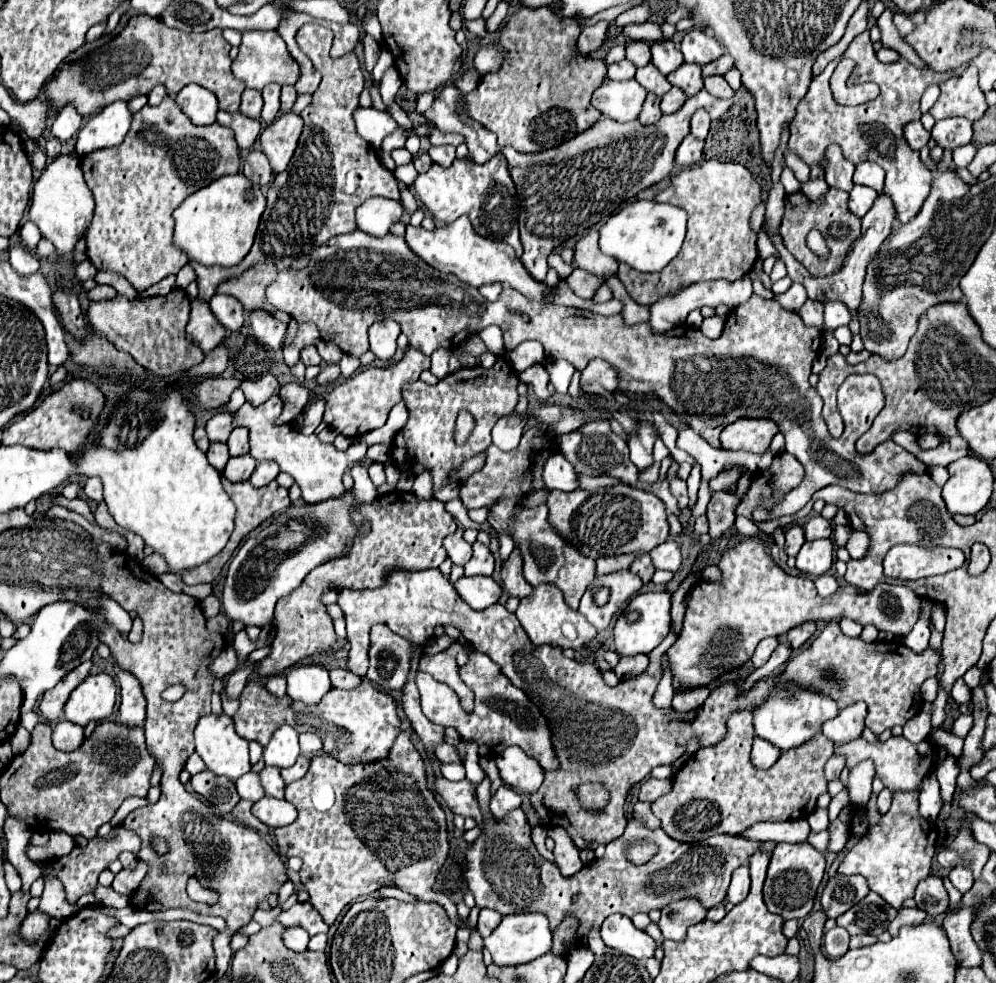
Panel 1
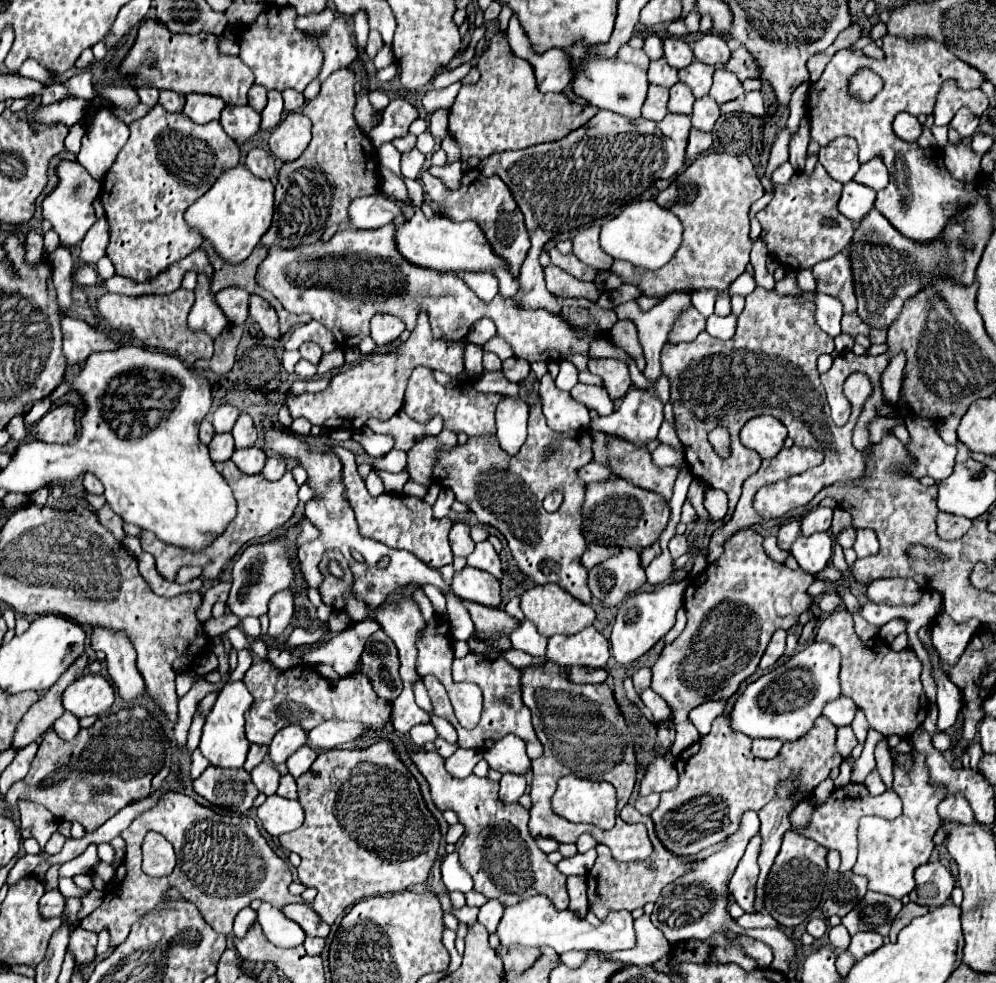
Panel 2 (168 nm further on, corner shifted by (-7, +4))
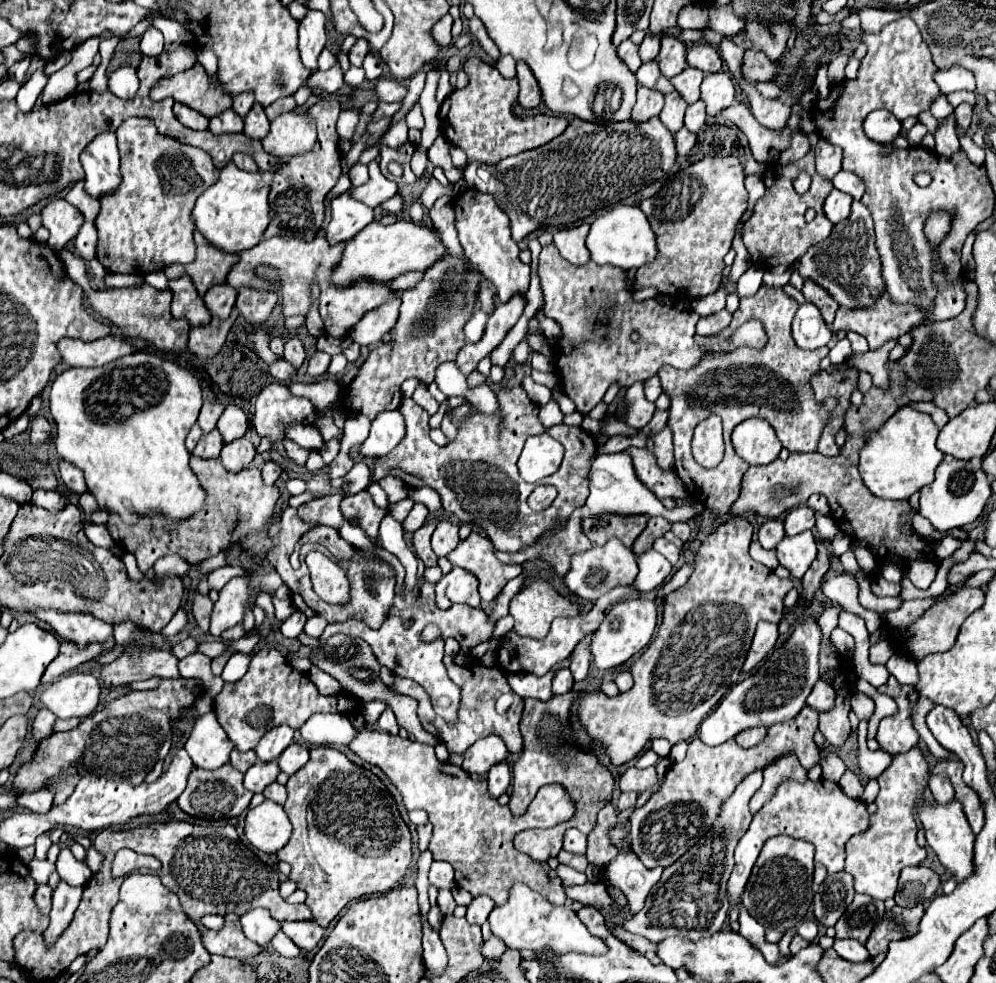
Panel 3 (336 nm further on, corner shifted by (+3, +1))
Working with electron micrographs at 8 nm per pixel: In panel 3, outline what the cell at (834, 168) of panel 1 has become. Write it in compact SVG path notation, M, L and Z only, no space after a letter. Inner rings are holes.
M819 139L815 155L817 155L817 173L819 175L833 179L841 171L841 159L843 159L841 147L831 145L825 139Z

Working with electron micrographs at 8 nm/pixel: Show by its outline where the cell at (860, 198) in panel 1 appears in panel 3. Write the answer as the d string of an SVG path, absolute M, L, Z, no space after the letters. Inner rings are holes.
M833 189L833 191L827 195L825 203L823 203L823 211L825 211L825 215L827 215L827 219L829 219L831 223L839 223L839 221L843 221L843 219L849 217L849 213L851 213L851 203L853 203L853 199L851 199L849 195Z

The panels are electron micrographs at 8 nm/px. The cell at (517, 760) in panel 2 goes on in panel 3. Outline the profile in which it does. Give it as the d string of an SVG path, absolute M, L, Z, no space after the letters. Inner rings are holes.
M487 735L485 739L479 739L465 751L465 761L461 767L467 773L481 775L481 773L487 773L493 765L505 761L507 755L509 751L505 743L497 735Z

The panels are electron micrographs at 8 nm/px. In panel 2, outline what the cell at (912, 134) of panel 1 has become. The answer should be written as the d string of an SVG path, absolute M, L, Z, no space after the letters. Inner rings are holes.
M901 112L895 118L895 122L893 122L893 130L895 130L895 134L901 140L905 140L905 142L917 142L917 138L923 132L923 124L915 116L911 116L907 112Z

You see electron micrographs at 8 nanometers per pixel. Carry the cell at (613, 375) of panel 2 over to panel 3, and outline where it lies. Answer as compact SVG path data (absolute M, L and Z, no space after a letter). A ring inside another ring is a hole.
M553 243L545 245L541 251L537 275L543 291L543 305L539 309L561 327L561 339L557 341L559 349L553 359L561 377L561 389L581 415L587 415L613 383L629 387L637 381L651 379L663 365L689 369L707 353L729 353L737 347L761 349L767 343L763 323L751 319L725 343L697 345L693 335L699 315L693 309L679 311L677 307L663 305L655 299L649 299L649 303L633 301L633 287L627 289L627 273L623 269L609 265L601 267L593 261L579 267L571 265L559 255ZM633 331L639 335L637 341L631 339Z

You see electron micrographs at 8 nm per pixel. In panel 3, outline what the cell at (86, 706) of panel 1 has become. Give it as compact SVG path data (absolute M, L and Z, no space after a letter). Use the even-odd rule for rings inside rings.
M71 673L53 681L41 693L41 703L59 719L85 719L95 711L99 691L99 681L93 675Z

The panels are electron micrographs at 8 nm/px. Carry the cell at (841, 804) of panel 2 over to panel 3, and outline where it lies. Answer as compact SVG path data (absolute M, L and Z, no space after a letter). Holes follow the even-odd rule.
M787 779L777 787L775 795L753 815L753 821L751 821L747 833L741 837L741 841L735 849L735 869L729 877L727 891L729 891L731 899L735 901L735 905L741 911L741 917L739 917L741 929L739 929L739 933L747 941L751 941L753 947L757 947L763 953L767 963L771 963L771 965L785 963L787 957L779 955L777 945L765 943L765 927L757 925L757 921L749 913L745 913L745 909L741 905L741 893L745 889L745 883L747 883L749 873L751 873L757 857L759 857L759 851L761 851L763 843L769 837L783 835L783 833L789 835L789 837L805 839L805 841L815 845L815 863L825 865L825 869L829 873L839 873L843 869L843 861L845 861L845 843L847 843L847 839L861 833L861 831L867 831L867 829L869 829L869 813L867 813L865 803L859 801L859 799L849 799L837 783L827 781L827 779L819 779L817 783L813 783L811 779L807 779L805 783L799 783L795 779Z

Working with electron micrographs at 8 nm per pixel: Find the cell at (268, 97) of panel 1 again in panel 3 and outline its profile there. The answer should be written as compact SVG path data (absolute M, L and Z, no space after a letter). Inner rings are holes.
M255 103L255 107L247 113L243 133L251 139L263 139L263 135L269 133L269 119L265 117L265 111L259 103Z

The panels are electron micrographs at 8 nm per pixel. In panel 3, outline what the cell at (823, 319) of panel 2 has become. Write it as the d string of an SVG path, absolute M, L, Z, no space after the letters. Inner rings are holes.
M805 303L799 307L791 325L791 333L797 347L801 349L819 349L833 337L831 329L821 319L821 313L813 303Z

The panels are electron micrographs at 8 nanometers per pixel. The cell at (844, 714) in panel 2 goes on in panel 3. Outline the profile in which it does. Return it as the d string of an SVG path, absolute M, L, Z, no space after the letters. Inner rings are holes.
M819 679L811 691L811 695L807 697L807 705L811 705L815 711L829 711L833 707L835 701L835 689L831 683L825 683L823 679Z

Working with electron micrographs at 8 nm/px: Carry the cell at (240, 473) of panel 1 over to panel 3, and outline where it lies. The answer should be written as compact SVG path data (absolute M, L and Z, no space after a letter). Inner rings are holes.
M245 437L225 443L221 449L221 455L219 455L219 459L223 461L227 471L241 471L241 469L249 467L253 457L255 457L255 447Z

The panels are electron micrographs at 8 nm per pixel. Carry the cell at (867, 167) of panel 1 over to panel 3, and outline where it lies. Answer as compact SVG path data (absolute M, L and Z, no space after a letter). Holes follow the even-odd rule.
M839 171L833 177L833 187L847 193L847 195L851 195L855 201L859 201L861 195L865 193L865 187L863 187L861 179L855 173L849 173L849 171Z

